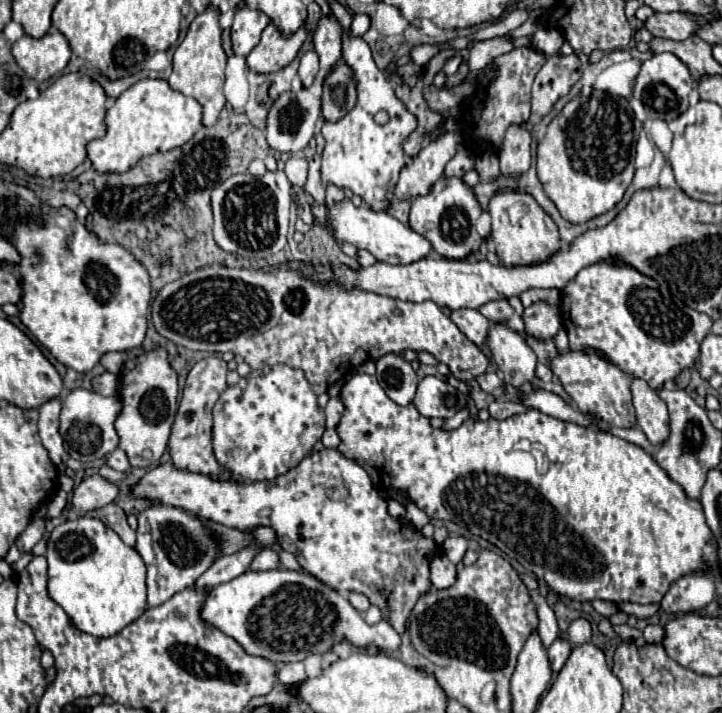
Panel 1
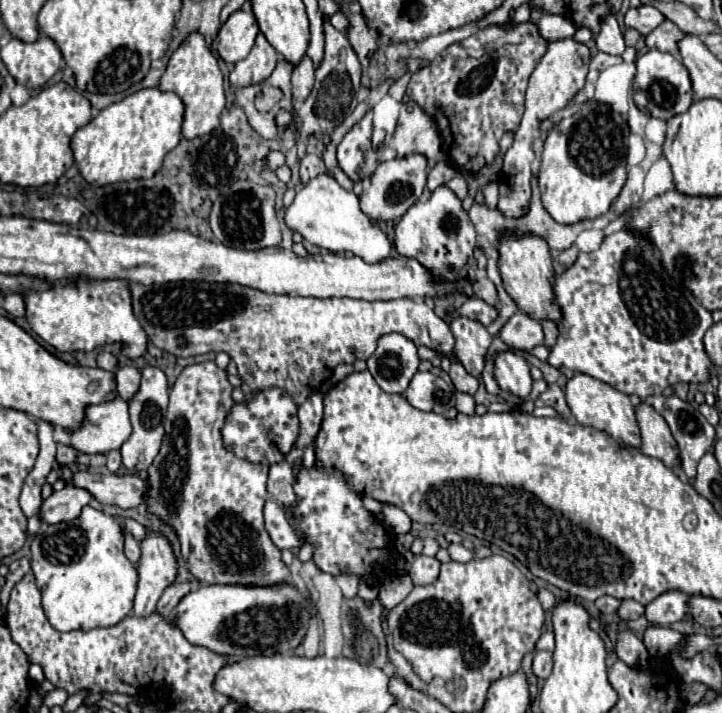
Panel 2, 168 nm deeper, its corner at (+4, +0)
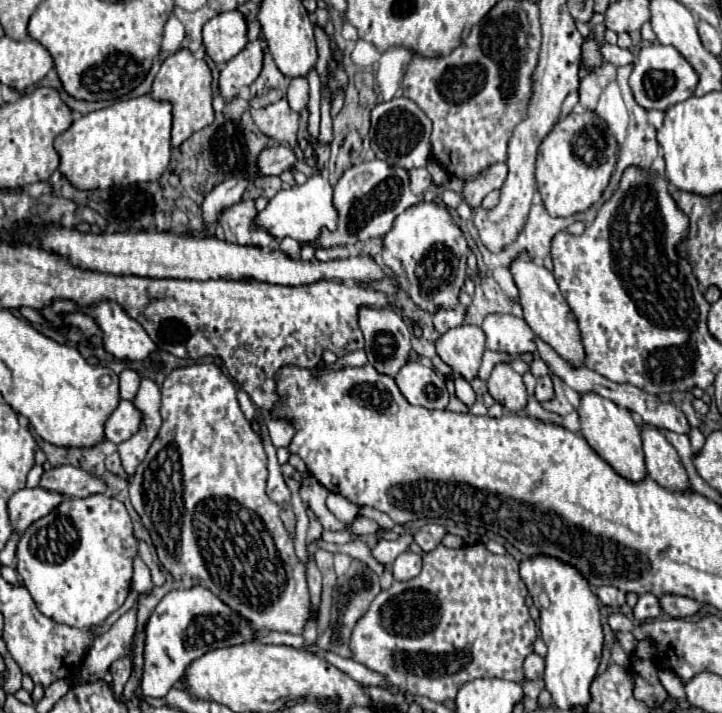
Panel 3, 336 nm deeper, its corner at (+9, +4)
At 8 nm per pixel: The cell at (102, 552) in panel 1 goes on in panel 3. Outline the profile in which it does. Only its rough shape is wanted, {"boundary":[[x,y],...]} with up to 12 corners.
{"boundary":[[64,498],[18,542],[38,610],[84,630],[130,594],[122,502]]}

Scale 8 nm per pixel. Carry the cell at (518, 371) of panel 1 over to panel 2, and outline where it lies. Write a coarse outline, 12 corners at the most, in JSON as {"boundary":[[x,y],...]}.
{"boundary":[[499,352],[495,380],[519,398],[531,392],[529,364],[515,352]]}

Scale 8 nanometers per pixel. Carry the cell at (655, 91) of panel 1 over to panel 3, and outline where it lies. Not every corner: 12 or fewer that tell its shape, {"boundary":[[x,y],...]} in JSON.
{"boundary":[[644,46],[630,88],[646,110],[690,98],[698,74],[676,48]]}

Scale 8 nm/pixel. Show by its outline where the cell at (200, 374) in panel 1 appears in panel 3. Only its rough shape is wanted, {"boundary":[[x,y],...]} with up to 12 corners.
{"boundary":[[216,364],[162,384],[130,502],[164,568],[302,634],[306,568]]}

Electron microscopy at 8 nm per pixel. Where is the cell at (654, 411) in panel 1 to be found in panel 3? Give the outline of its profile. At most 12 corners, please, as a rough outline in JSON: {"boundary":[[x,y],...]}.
{"boundary":[[640,428],[648,476],[666,490],[690,490],[676,448],[656,428]]}

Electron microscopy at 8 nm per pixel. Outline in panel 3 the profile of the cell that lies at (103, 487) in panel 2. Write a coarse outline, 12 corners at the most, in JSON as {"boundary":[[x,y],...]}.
{"boundary":[[56,466],[40,486],[72,498],[106,492],[102,478],[76,466]]}

